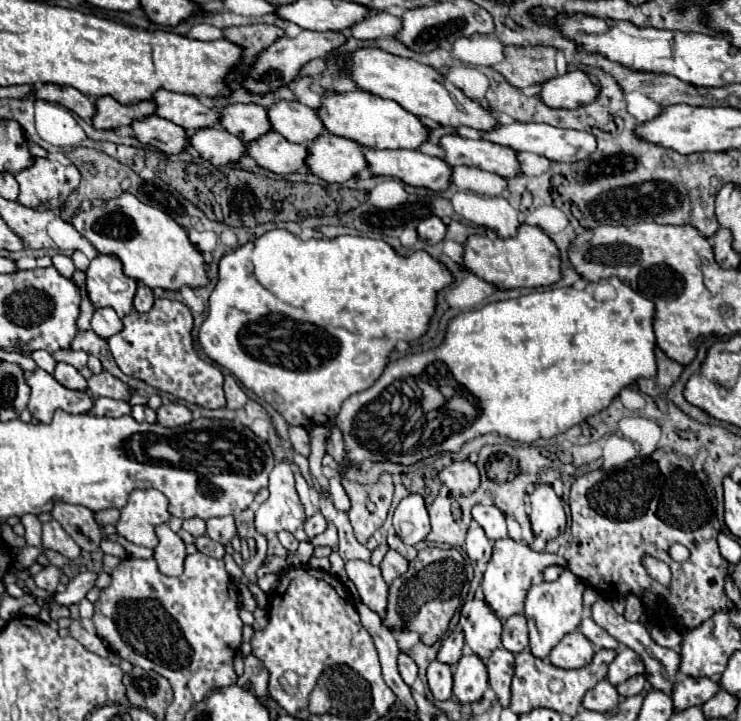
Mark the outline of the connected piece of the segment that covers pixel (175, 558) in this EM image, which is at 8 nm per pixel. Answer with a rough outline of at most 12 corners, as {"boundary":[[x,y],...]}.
{"boundary":[[168,524],[158,526],[158,570],[184,572],[186,544]]}

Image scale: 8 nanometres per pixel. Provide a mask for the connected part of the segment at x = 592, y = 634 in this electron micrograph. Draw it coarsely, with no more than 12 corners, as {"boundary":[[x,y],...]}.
{"boundary":[[590,616],[580,632],[596,648],[618,648],[618,642],[604,632]]}

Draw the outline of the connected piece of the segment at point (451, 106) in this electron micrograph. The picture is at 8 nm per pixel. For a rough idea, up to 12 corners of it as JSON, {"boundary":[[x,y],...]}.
{"boundary":[[352,54],[358,88],[442,126],[488,132],[492,110],[432,66]]}

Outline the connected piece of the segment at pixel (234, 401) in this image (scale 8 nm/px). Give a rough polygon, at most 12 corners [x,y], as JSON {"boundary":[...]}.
{"boundary":[[228,374],[224,392],[230,410],[242,408],[248,400],[236,378]]}

